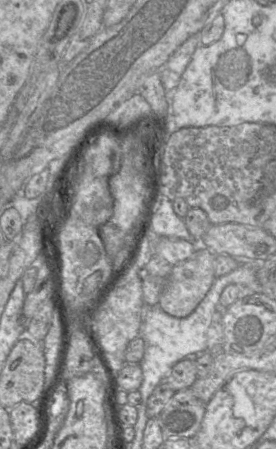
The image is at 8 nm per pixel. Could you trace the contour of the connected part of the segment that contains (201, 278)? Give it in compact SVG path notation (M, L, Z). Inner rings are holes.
M197 242L195 253L173 266L160 295L159 307L173 317L189 316L216 279L215 258L215 253Z

